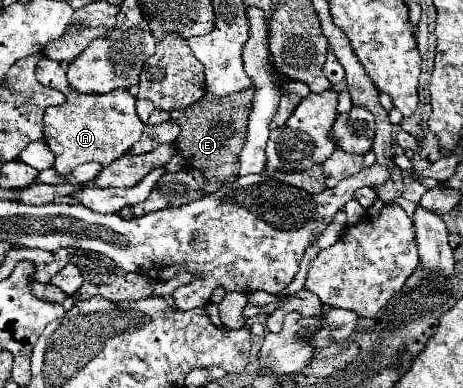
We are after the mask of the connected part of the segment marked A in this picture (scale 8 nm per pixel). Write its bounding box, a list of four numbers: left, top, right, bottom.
[36,58,144,176]

